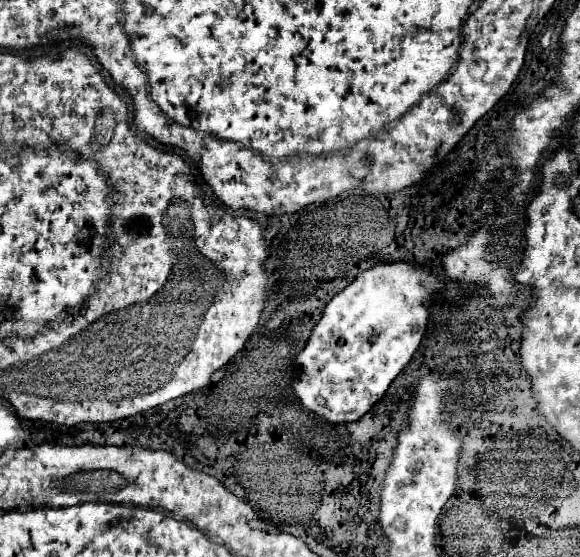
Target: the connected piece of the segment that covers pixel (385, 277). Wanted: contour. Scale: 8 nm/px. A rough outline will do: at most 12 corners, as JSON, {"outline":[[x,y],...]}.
{"outline":[[428,269],[364,271],[294,363],[300,405],[352,423],[418,349]]}

